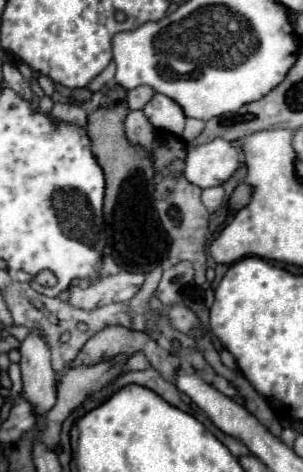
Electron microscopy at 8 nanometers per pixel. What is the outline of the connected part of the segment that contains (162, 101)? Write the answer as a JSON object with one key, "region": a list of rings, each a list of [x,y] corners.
{"region":[[[153,95],[153,99],[143,107],[143,113],[147,115],[149,123],[165,133],[171,133],[175,137],[183,135],[183,127],[185,127],[185,113],[183,109],[169,99],[167,95]]]}

